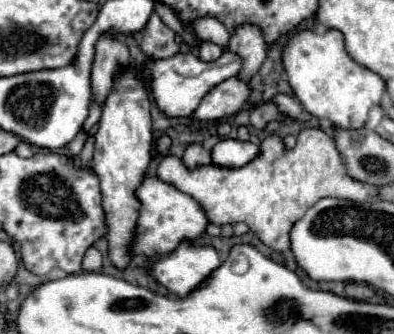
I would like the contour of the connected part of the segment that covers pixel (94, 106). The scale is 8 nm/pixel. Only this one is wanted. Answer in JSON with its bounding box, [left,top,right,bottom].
[83,100,101,134]

